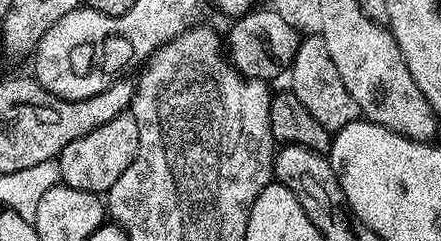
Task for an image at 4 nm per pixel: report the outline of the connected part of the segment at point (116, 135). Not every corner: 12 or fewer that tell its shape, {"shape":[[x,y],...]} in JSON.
{"shape":[[119,114],[62,148],[60,182],[103,195],[138,152]]}

